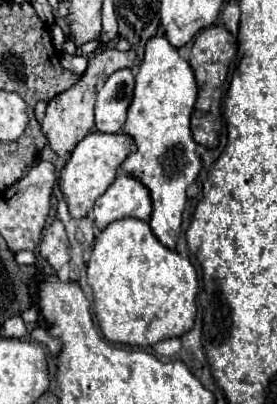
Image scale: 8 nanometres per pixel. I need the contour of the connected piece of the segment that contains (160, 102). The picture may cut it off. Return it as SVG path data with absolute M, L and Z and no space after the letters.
M163 33L153 35L145 45L145 57L135 75L135 93L123 127L123 133L135 139L137 151L125 159L121 169L149 187L153 197L149 225L157 239L169 249L175 249L181 233L181 215L187 201L185 191L201 171L201 159L195 151L197 143L189 129L195 99L197 83L191 65L177 53L177 47L173 47Z

